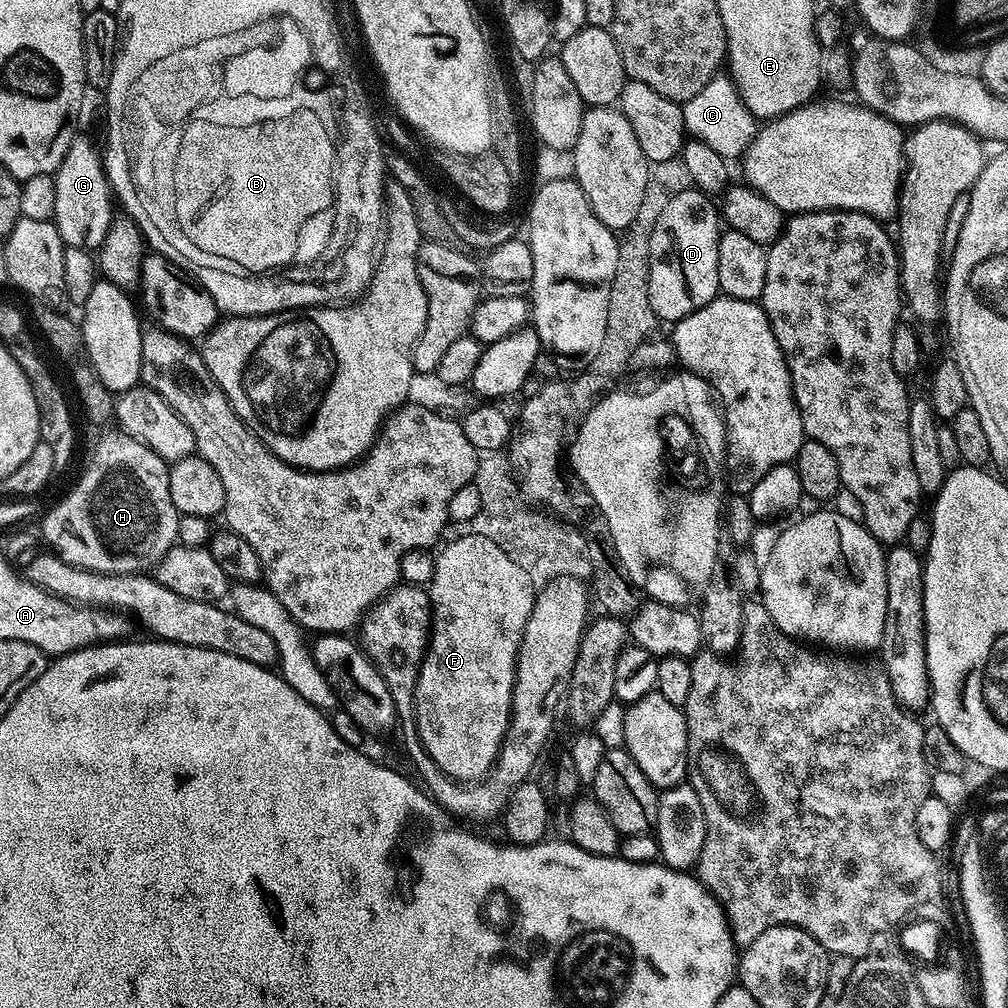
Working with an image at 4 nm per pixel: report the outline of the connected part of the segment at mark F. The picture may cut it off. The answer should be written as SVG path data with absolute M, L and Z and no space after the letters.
M465 534L457 540L452 540L441 552L435 553L436 565L434 566L434 578L431 584L427 585L426 591L432 603L432 626L428 637L428 650L424 653L424 660L420 664L420 673L416 679L414 689L414 711L416 714L416 732L420 736L420 745L430 754L435 762L453 782L479 782L492 771L492 765L500 756L500 747L504 741L504 735L508 724L512 720L512 695L514 694L514 682L516 681L516 659L520 653L520 643L524 640L526 622L534 610L536 601L537 585L531 578L526 577L522 566L506 554L498 542L494 542L485 536L474 536Z

